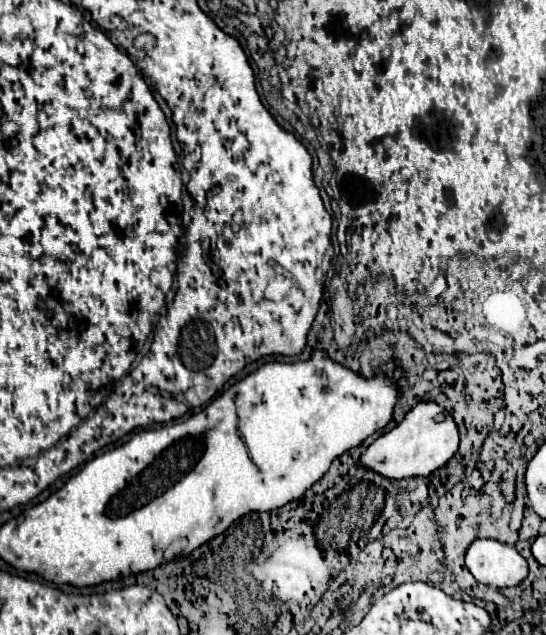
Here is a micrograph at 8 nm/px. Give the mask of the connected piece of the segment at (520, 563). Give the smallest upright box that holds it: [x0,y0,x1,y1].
[465,539,527,587]

